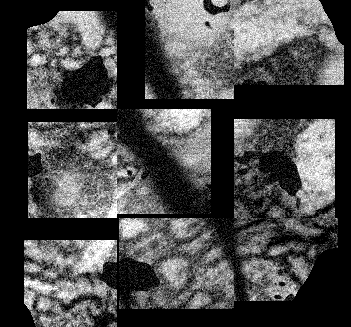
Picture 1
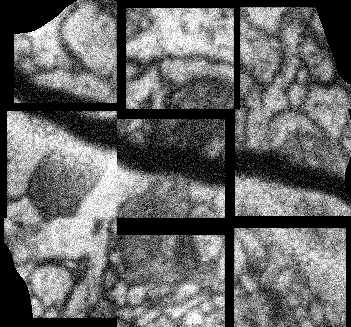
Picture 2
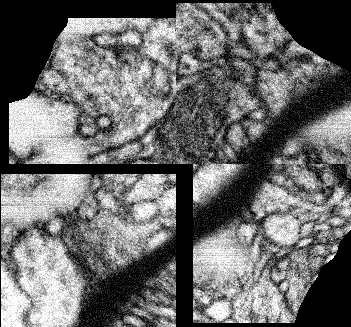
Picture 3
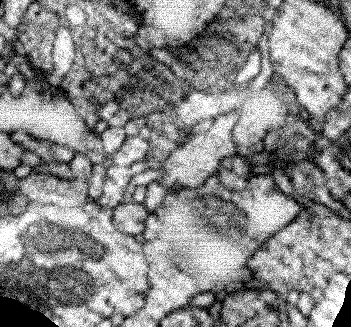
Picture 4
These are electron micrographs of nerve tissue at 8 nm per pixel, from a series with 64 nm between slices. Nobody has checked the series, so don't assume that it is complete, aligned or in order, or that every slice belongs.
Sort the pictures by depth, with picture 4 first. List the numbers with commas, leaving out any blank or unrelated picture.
4, 1, 3, 2

